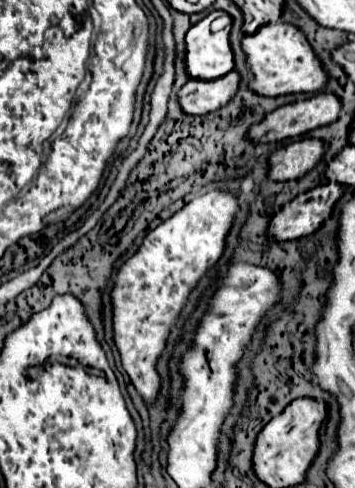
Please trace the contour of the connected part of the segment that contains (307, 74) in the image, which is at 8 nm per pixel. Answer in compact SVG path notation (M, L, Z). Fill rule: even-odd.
M274 23L262 27L254 35L246 35L244 51L248 55L248 65L254 73L252 91L260 95L288 95L288 93L316 93L326 85L326 69L322 67L322 61L314 55L314 49L310 43L306 43L306 37L298 27L292 23Z

